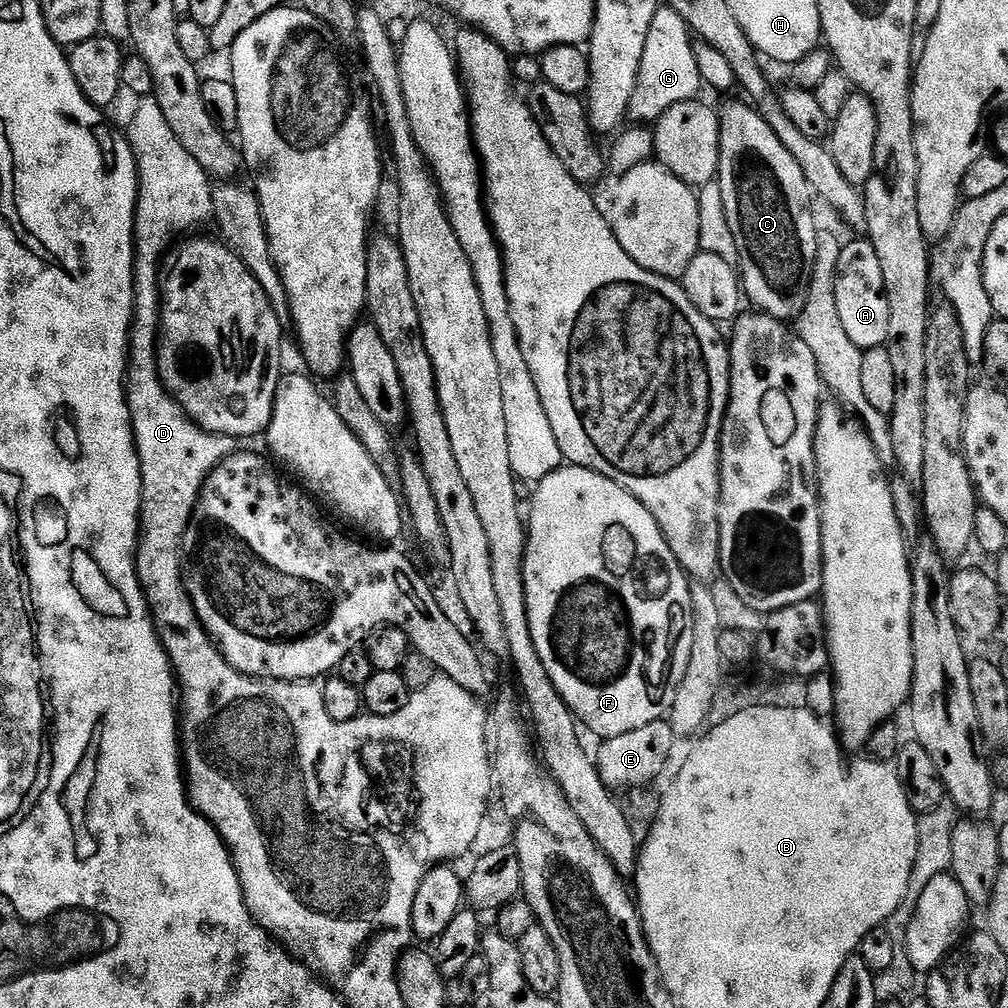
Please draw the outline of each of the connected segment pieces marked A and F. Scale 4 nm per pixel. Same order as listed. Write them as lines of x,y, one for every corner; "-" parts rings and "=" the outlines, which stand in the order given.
871,239
852,240
840,249
837,260
835,293
838,315
846,334
854,346
867,350
887,345
890,334
892,310
888,301
888,289
884,286
882,262
=
561,466
543,477
532,500
532,513
526,516
526,547
524,549
523,573
525,606
528,611
530,634
537,648
538,658
545,666
550,682
568,704
569,710
581,725
584,724
604,740
618,738
618,734
630,734
630,730
642,730
650,722
665,719
676,704
676,695
681,695
688,679
688,667
696,640
694,619
692,620
692,588
689,577
674,558
666,542
663,530
650,514
648,507
636,496
632,496
618,482
606,478
589,468

